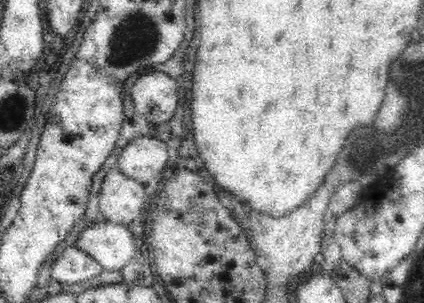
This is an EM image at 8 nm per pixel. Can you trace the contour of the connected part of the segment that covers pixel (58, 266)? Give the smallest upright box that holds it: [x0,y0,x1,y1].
[50,244,102,284]

